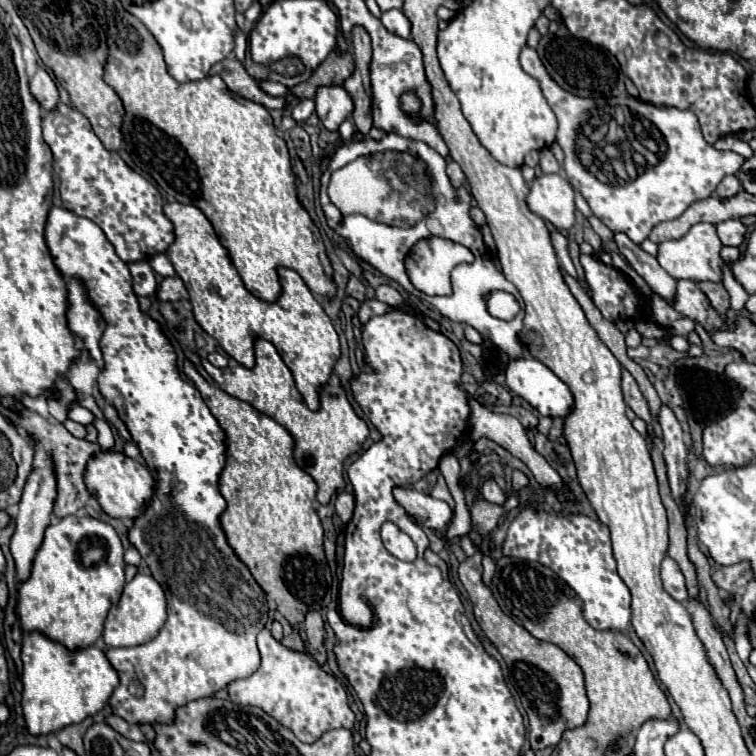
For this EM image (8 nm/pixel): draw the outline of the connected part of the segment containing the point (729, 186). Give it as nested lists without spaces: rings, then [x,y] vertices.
[[[735,175],[725,177],[725,179],[717,185],[717,189],[715,189],[715,195],[721,197],[721,199],[733,197],[733,195],[737,195],[737,193],[739,193],[739,181],[737,181]]]

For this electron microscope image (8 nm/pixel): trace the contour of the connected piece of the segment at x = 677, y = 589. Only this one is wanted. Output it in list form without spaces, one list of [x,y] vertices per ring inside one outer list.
[[[667,555],[661,563],[661,579],[663,579],[663,587],[665,591],[677,599],[677,601],[687,601],[687,587],[685,587],[685,577],[679,569],[679,565]]]

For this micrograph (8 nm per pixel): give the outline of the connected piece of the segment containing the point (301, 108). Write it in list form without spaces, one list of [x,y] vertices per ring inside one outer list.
[[[303,99],[291,113],[291,117],[297,121],[297,123],[303,123],[311,113],[315,111],[315,103],[311,99]]]

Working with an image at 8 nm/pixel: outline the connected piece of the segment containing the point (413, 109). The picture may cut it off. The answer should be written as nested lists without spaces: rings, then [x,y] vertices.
[[[407,91],[401,96],[401,107],[406,114],[420,113],[420,101],[412,91]]]

